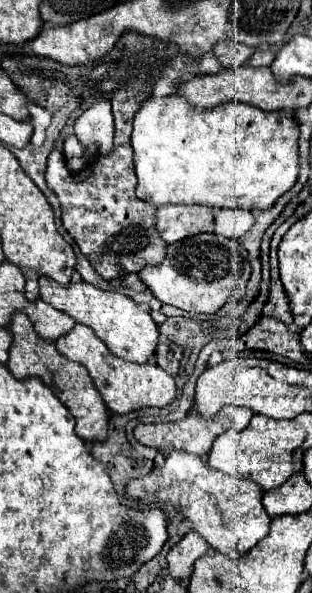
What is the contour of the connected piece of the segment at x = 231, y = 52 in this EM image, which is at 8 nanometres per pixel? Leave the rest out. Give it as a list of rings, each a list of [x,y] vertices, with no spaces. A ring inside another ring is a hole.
[[[220,41],[214,47],[214,55],[224,67],[244,67],[244,63],[252,57],[254,49],[236,43],[236,41]]]

